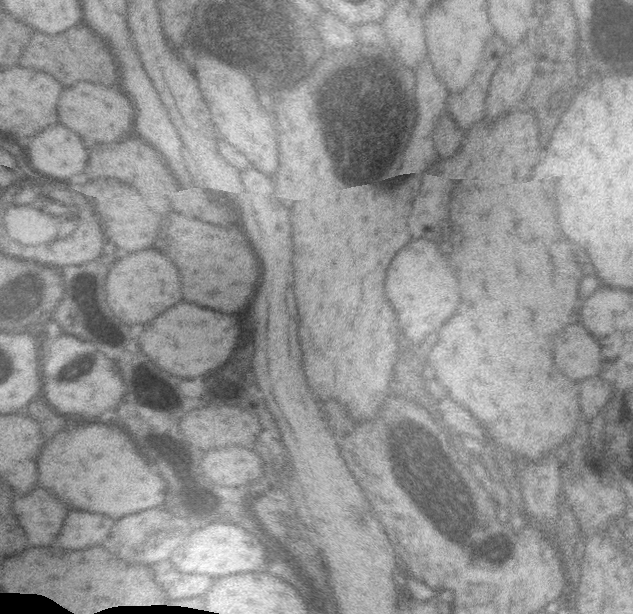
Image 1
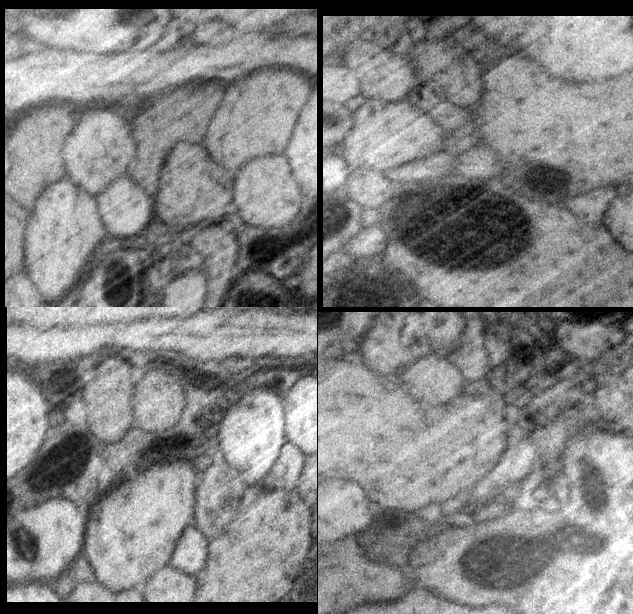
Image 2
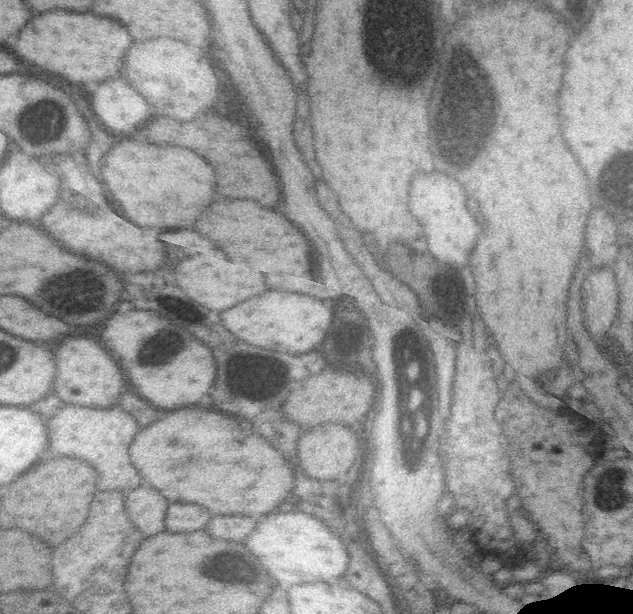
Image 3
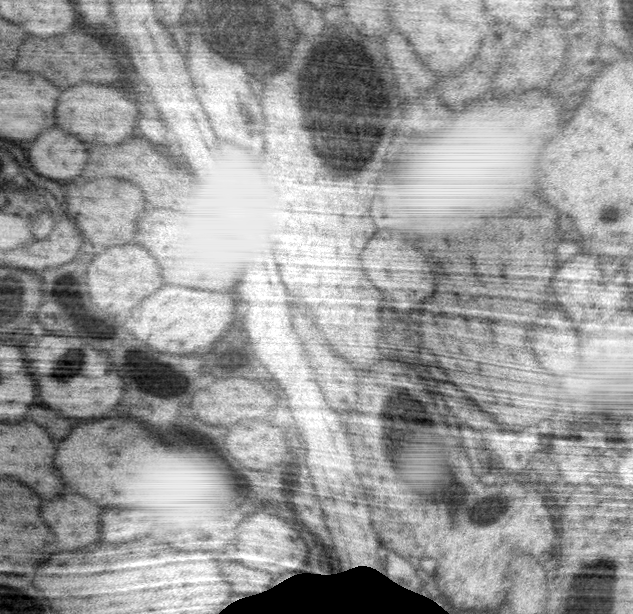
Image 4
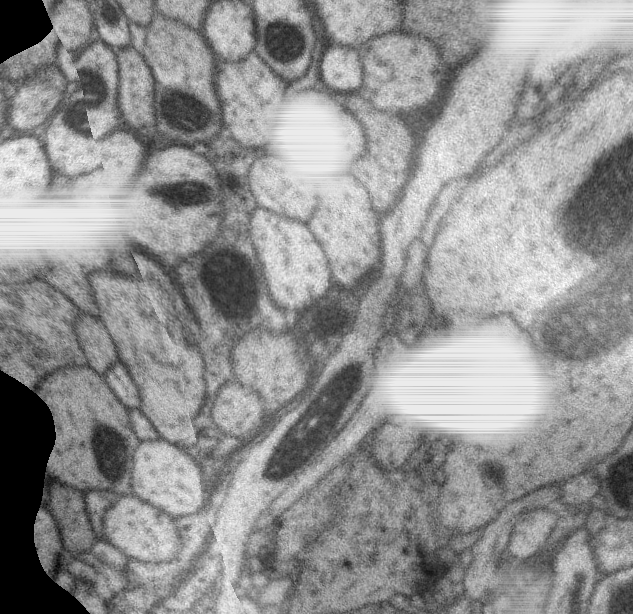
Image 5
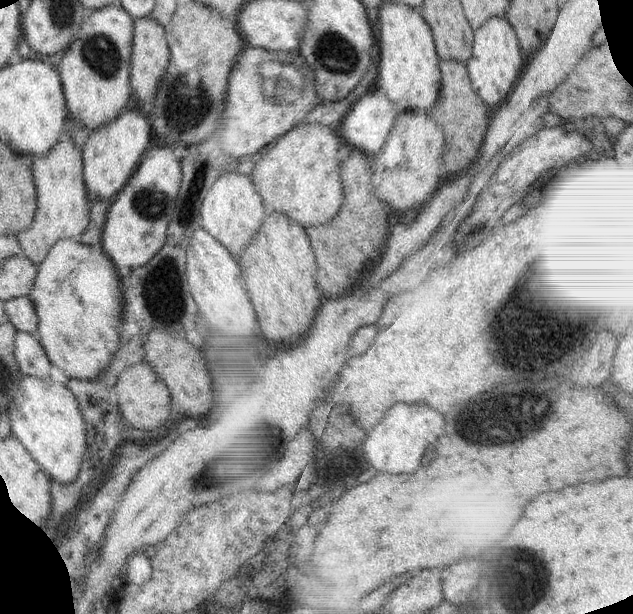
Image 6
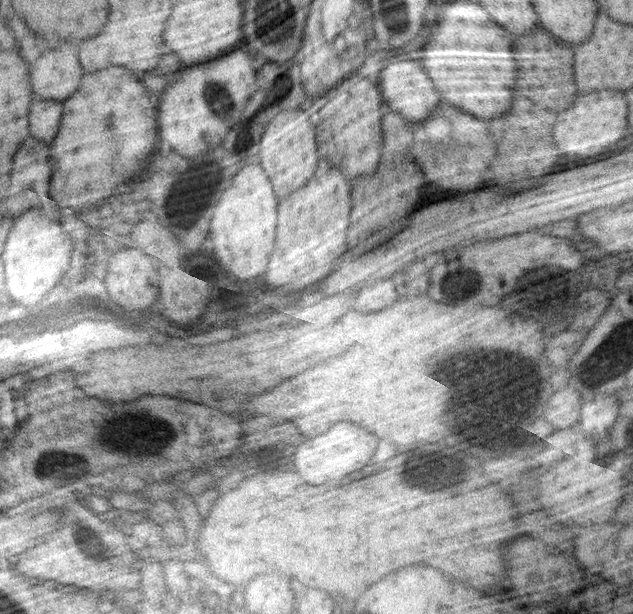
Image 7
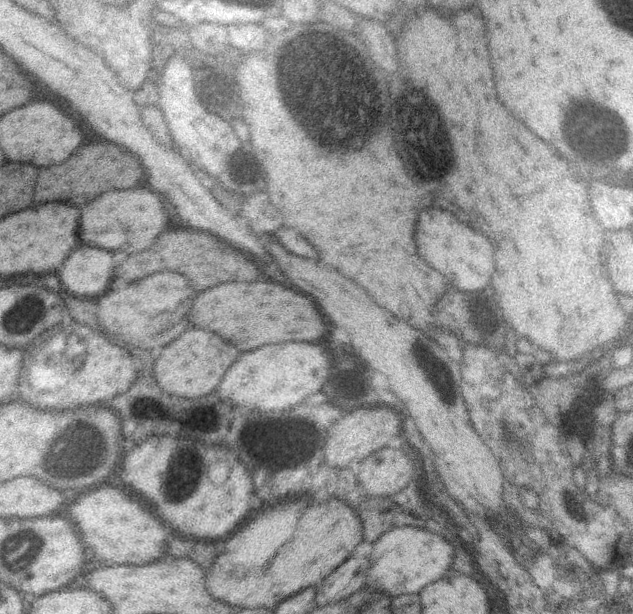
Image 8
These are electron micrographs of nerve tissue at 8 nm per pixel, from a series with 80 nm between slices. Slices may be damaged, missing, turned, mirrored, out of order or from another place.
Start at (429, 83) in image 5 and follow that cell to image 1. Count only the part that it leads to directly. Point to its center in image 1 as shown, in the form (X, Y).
(94, 113)

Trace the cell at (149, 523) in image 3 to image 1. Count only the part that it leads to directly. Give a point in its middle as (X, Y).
(42, 517)

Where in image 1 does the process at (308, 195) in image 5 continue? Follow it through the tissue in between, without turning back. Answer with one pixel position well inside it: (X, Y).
(141, 286)

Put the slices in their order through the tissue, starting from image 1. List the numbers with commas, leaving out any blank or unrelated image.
1, 4, 2, 7, 8, 6, 3, 5

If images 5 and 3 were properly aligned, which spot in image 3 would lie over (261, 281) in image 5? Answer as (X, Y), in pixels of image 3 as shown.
(277, 353)

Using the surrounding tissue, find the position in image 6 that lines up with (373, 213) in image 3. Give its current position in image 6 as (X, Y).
(378, 367)

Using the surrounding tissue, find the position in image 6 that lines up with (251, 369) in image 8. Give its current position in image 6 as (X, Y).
(216, 259)

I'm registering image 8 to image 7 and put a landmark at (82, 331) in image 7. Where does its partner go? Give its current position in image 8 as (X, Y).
(447, 497)

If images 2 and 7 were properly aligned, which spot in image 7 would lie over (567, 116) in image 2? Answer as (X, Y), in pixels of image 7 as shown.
(409, 533)

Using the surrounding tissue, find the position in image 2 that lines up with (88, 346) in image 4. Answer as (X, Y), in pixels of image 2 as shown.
(14, 524)

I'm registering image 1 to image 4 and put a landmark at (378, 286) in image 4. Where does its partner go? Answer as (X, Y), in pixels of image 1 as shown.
(395, 299)

